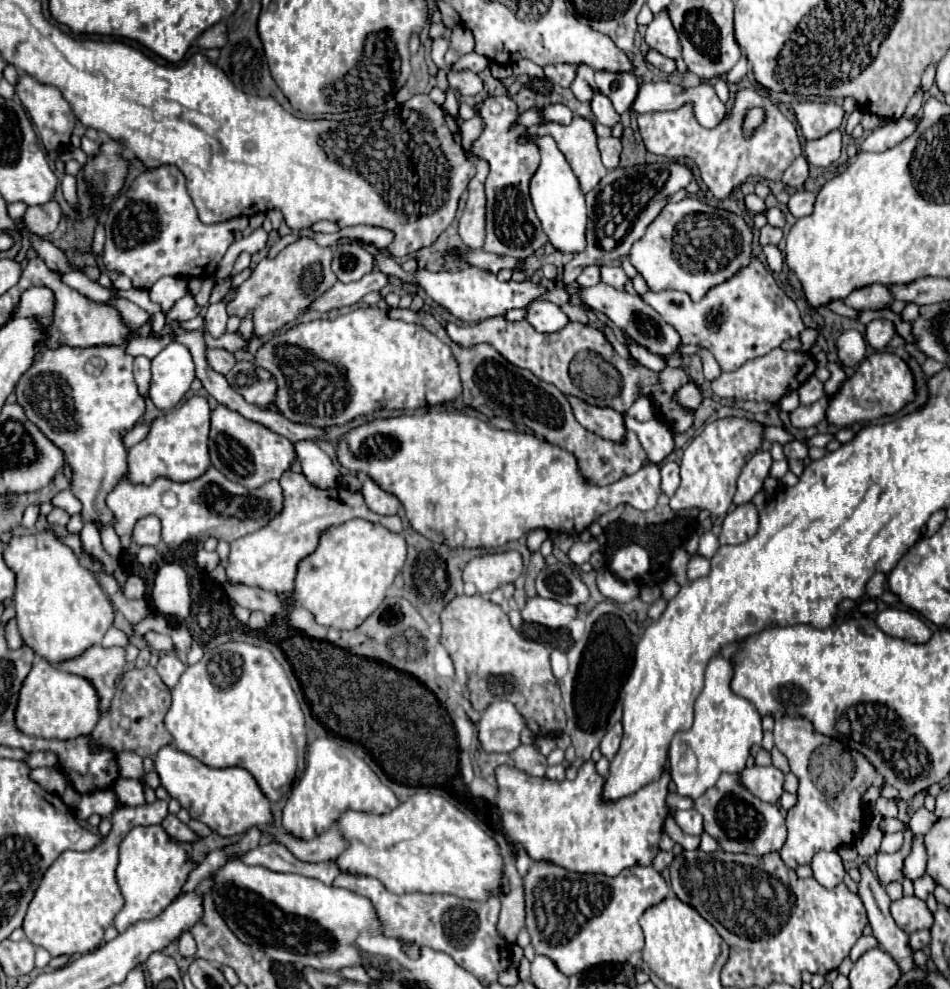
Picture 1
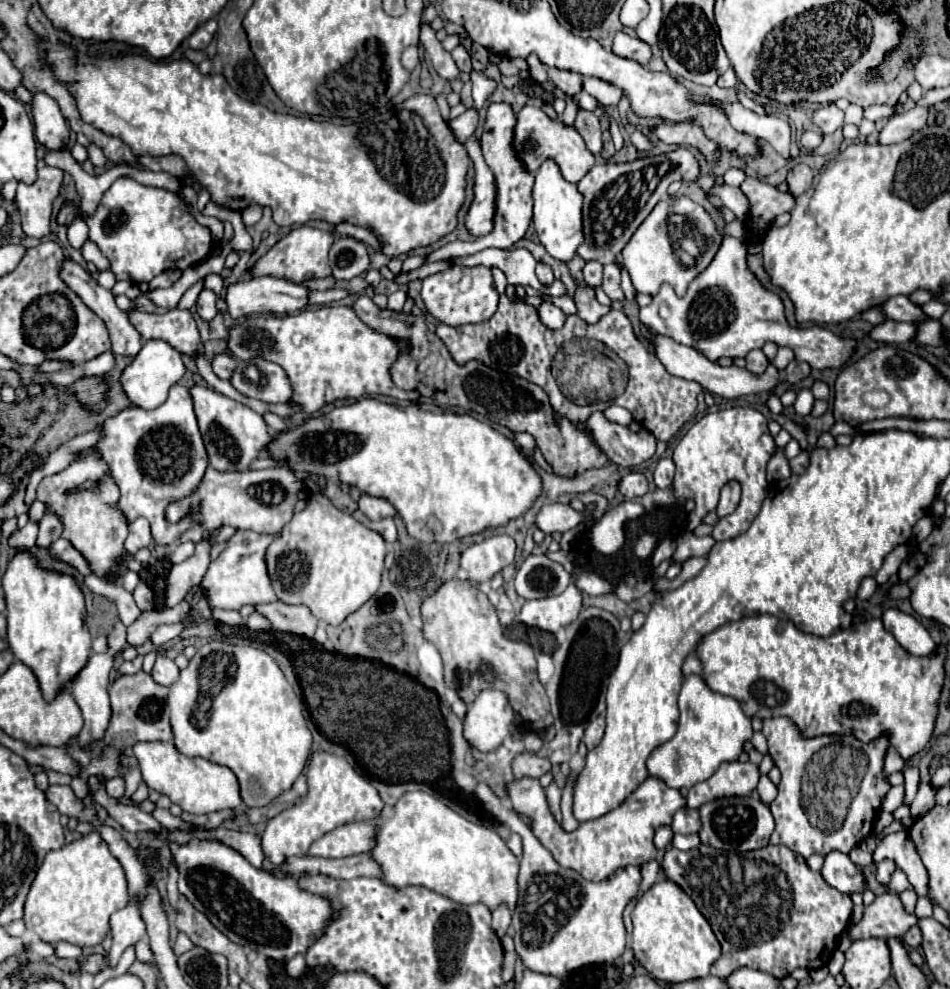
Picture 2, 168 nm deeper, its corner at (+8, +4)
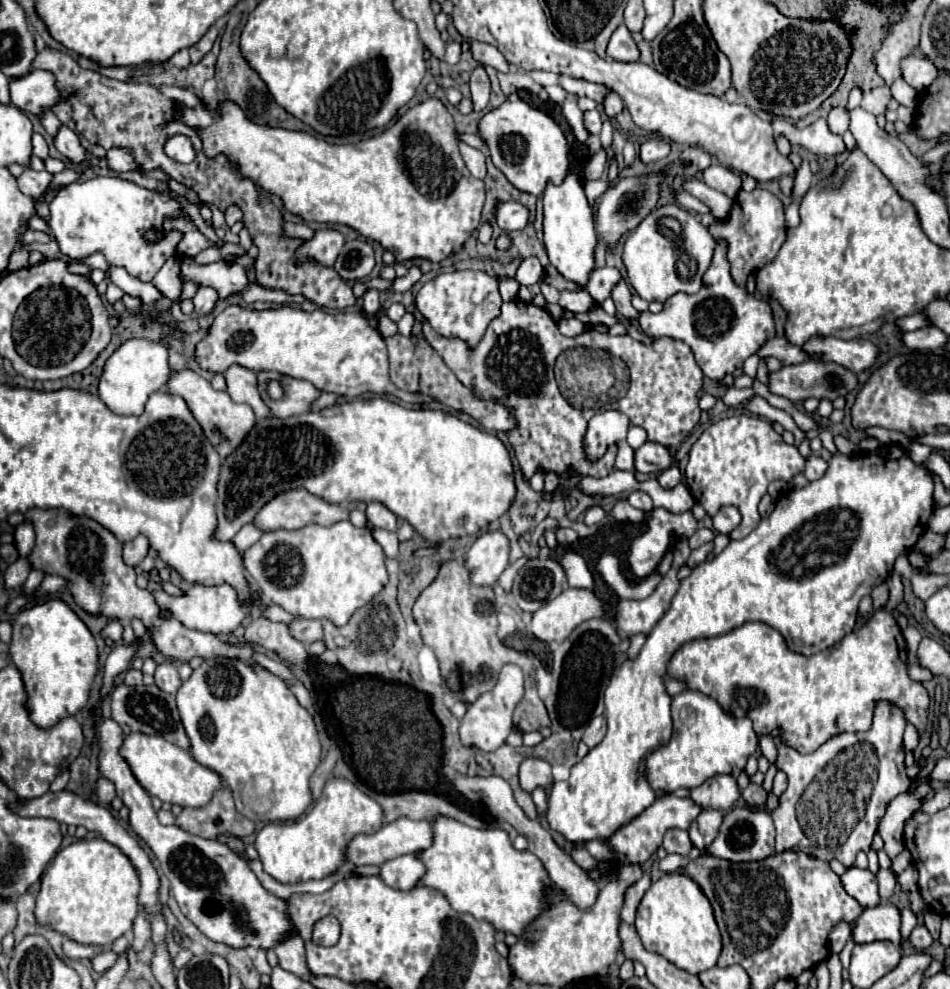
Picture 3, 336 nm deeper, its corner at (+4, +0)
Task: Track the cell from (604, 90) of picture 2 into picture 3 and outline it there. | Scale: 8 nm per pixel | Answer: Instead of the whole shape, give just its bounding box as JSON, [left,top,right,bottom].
[604,93,624,117]

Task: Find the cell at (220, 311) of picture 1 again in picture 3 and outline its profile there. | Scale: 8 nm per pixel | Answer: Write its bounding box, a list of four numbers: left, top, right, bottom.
[192,287,218,315]

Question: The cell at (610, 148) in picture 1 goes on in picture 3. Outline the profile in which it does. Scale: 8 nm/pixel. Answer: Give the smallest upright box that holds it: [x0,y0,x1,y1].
[584,109,602,135]

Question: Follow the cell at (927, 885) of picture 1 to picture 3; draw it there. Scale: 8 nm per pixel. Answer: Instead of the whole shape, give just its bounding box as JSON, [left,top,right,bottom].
[900,907,916,941]

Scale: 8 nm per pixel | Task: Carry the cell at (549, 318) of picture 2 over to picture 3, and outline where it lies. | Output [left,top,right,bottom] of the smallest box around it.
[558,319,584,337]

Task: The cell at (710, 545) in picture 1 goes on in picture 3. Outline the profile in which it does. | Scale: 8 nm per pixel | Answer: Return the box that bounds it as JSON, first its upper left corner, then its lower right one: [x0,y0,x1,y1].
[688,543,714,569]

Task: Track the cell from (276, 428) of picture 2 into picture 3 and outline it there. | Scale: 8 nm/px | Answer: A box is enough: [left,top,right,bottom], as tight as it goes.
[226,365,270,419]

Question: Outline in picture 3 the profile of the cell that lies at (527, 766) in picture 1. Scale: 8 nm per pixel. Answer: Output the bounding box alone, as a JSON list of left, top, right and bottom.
[520,757,552,791]

